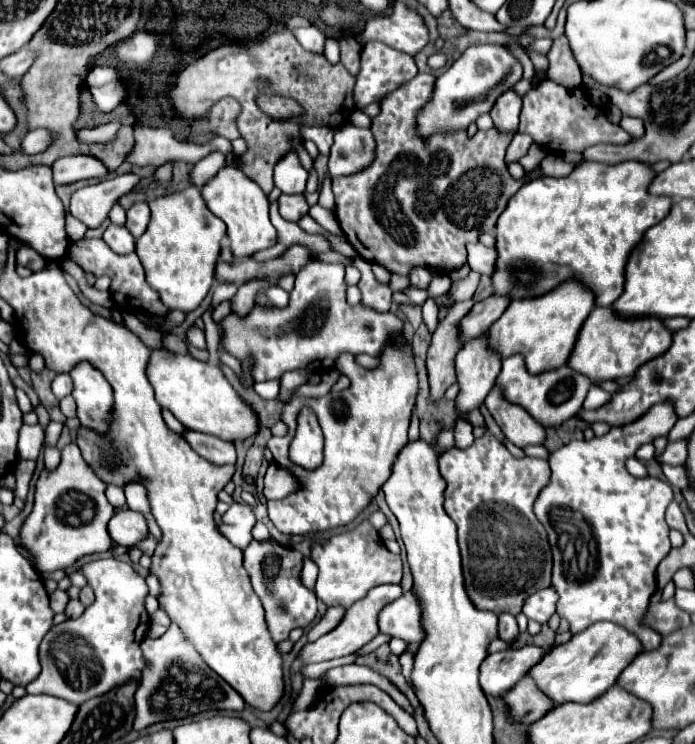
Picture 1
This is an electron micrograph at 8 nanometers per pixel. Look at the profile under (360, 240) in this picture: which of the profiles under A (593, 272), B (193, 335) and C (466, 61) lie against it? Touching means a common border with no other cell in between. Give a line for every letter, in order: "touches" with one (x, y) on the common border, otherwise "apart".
A: touches (511, 198)
B: apart
C: touches (424, 107)

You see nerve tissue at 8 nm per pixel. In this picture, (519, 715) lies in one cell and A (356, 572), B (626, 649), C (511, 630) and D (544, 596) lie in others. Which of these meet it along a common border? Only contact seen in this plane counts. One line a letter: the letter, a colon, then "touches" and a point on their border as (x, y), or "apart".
A: apart
B: touches (540, 689)
C: apart
D: apart

